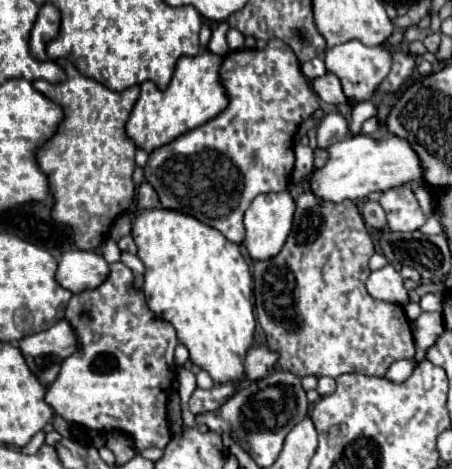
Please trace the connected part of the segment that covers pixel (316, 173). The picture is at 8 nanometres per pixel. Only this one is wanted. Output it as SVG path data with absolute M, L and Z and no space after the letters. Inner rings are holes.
M357 134L347 136L343 142L331 144L327 148L327 162L323 168L315 168L309 180L309 188L325 202L343 202L343 200L361 200L371 192L383 192L401 184L407 184L415 178L421 178L419 158L403 138L389 136L385 140L373 140L371 136Z

